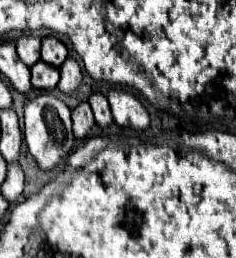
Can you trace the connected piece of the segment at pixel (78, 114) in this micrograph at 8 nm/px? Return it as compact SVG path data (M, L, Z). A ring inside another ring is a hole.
M82 102L78 108L72 110L72 120L74 120L74 136L78 140L84 140L90 132L90 128L96 124L92 116L92 108L88 102Z

